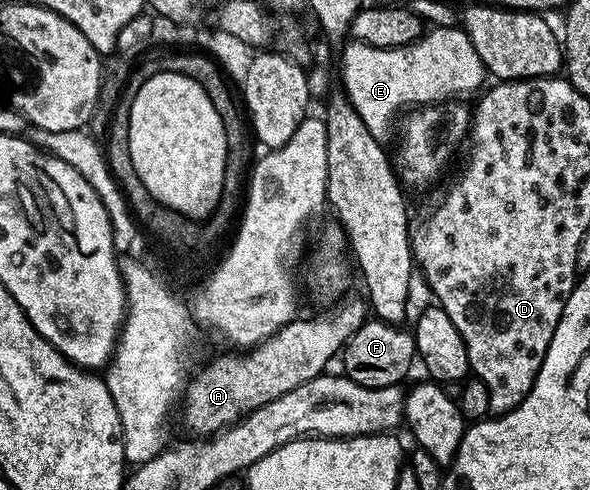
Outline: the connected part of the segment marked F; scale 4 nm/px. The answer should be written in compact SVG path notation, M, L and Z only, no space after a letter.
M366 320L351 336L345 345L344 377L355 380L355 384L363 384L363 388L387 388L401 386L408 376L413 362L418 361L417 340L412 333L401 324L383 322L380 320Z

